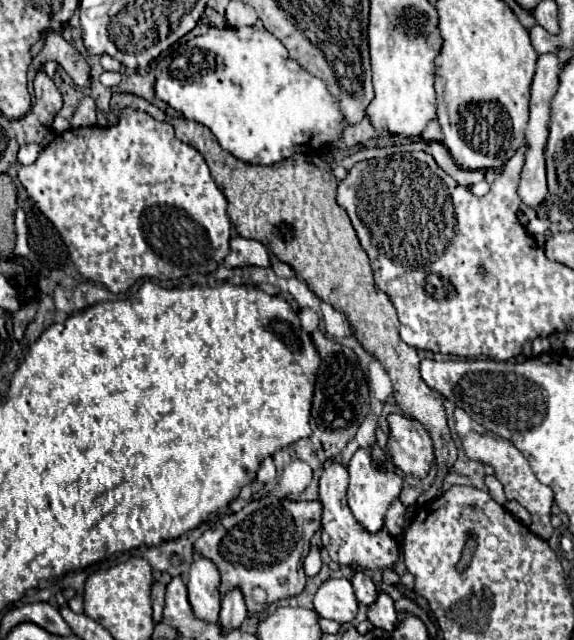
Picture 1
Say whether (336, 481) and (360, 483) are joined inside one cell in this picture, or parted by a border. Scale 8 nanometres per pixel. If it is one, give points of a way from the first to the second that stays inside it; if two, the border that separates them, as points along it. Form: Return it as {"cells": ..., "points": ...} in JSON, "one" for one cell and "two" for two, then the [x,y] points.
{"cells":"two","points":[[346,466],[350,478],[347,500],[355,520],[369,534],[376,534],[384,529]]}

